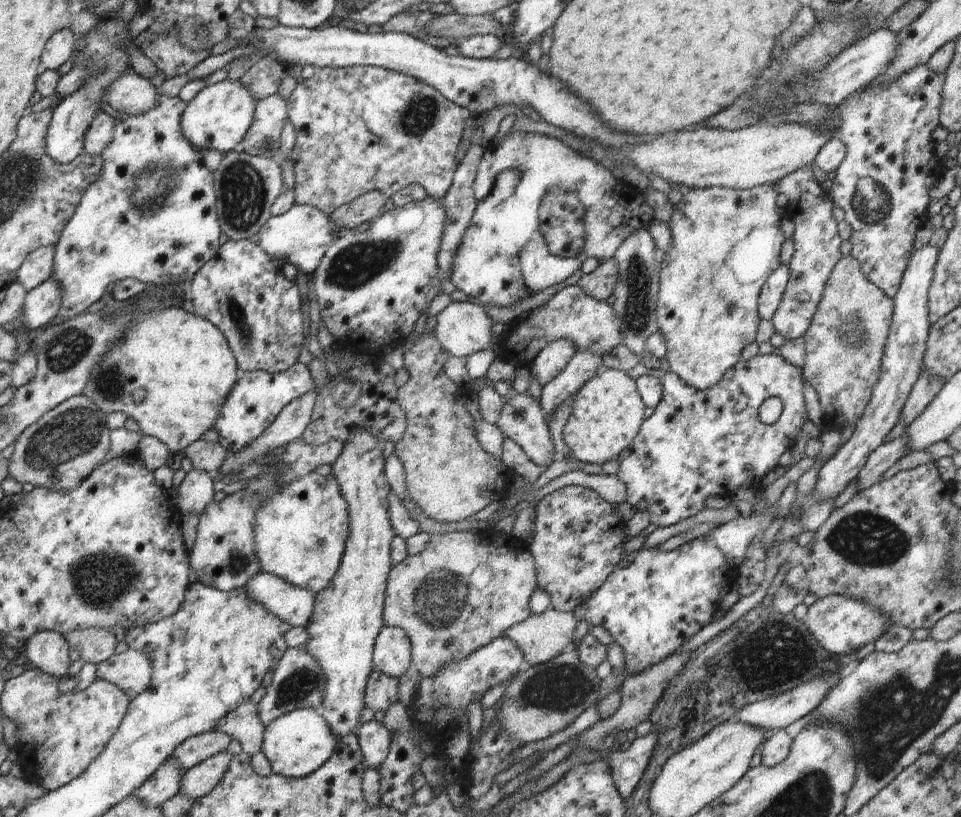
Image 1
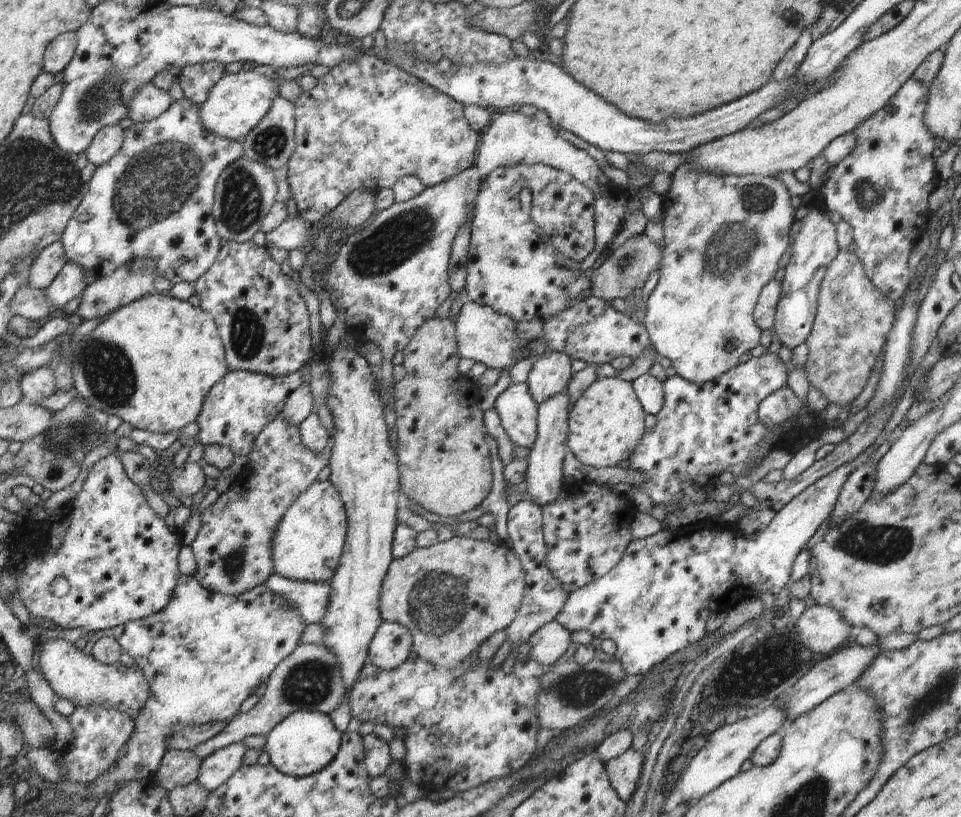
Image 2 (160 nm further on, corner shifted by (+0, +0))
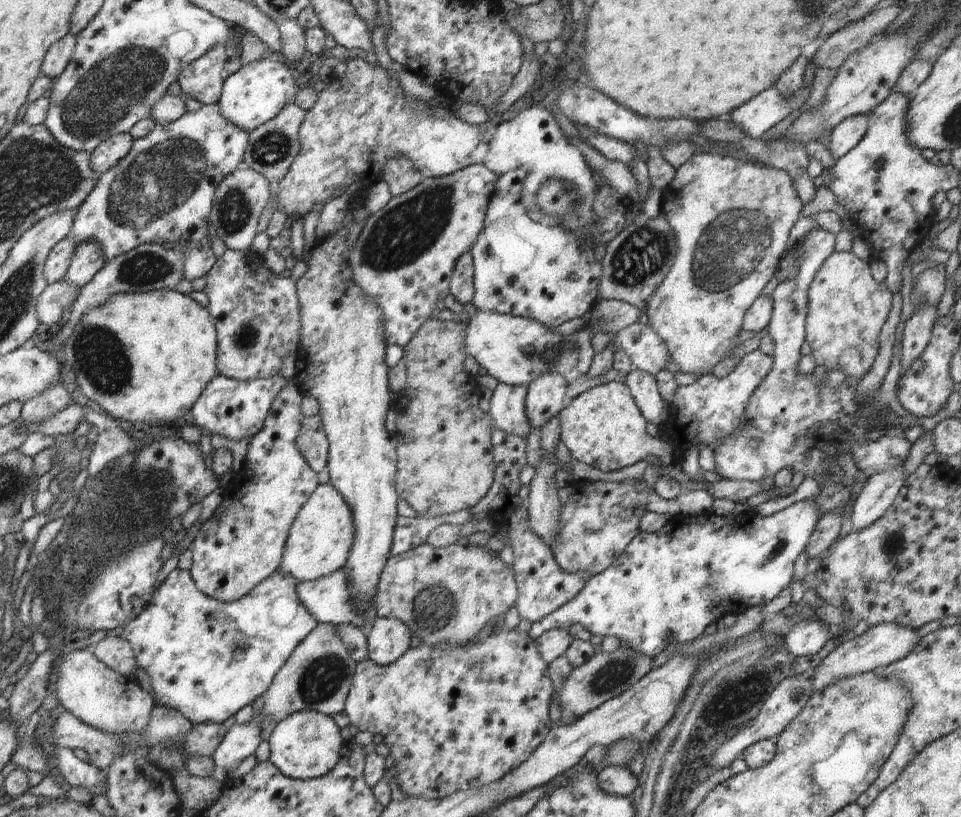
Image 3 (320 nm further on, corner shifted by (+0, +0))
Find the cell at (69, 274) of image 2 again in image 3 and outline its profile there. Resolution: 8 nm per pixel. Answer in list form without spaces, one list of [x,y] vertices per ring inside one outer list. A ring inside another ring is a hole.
[[[92,240],[82,242],[75,248],[70,266],[66,270],[64,282],[82,290],[89,281],[92,281],[100,268],[104,267],[106,261],[104,260],[104,254],[102,254],[102,248],[98,244],[94,244]]]

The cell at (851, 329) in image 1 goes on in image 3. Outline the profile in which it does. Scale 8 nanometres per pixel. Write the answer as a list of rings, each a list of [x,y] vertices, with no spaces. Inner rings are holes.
[[[835,251],[828,256],[808,288],[805,341],[812,349],[810,355],[816,360],[816,366],[824,365],[827,373],[840,370],[846,378],[861,380],[879,353],[879,335],[892,300],[893,294],[885,282],[872,278],[869,263],[852,252]]]

